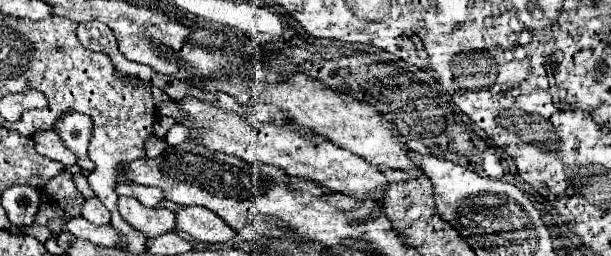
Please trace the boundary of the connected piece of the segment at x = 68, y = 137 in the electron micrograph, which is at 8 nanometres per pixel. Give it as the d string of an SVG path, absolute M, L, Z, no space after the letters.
M63 113L57 123L53 125L53 131L59 135L63 144L77 157L77 165L85 171L93 171L95 165L87 157L89 139L93 133L93 121L85 113Z

